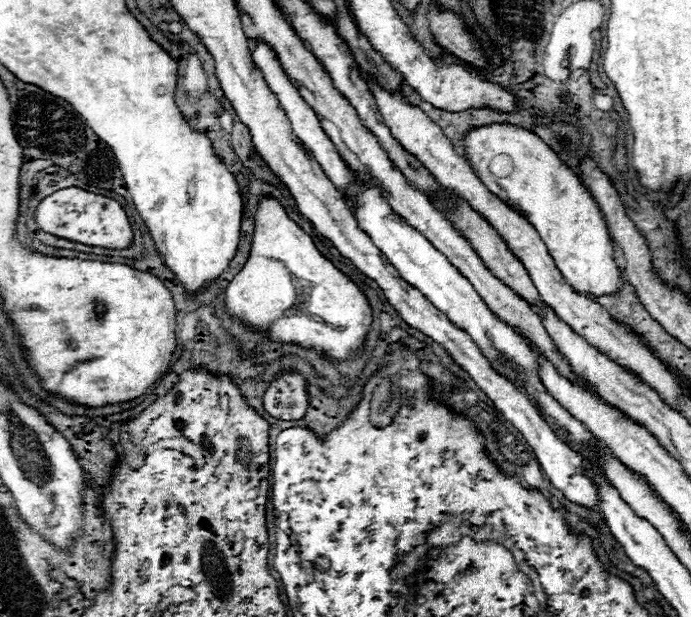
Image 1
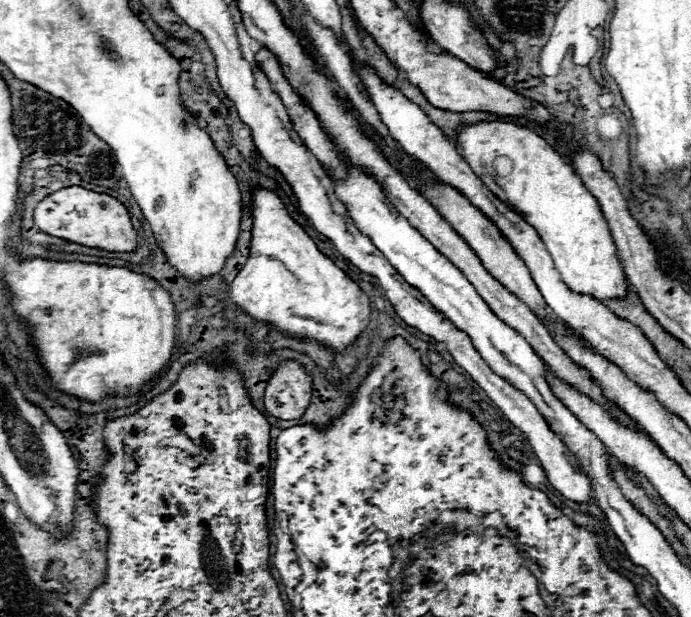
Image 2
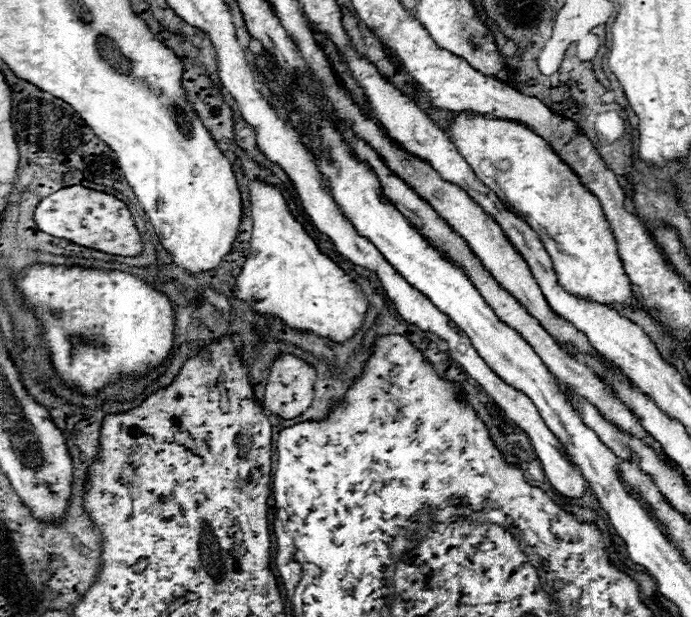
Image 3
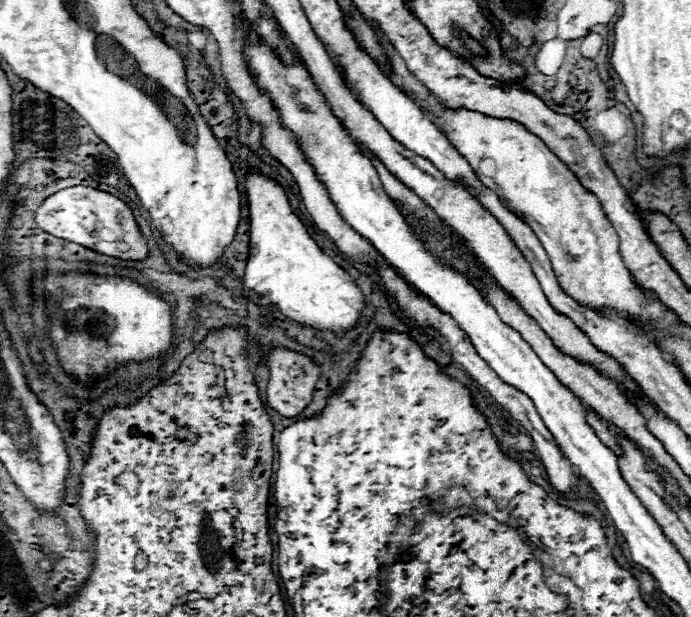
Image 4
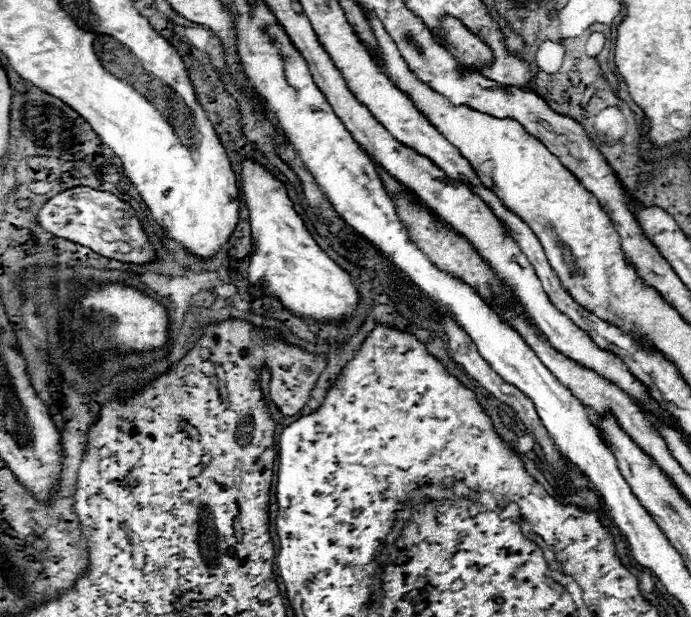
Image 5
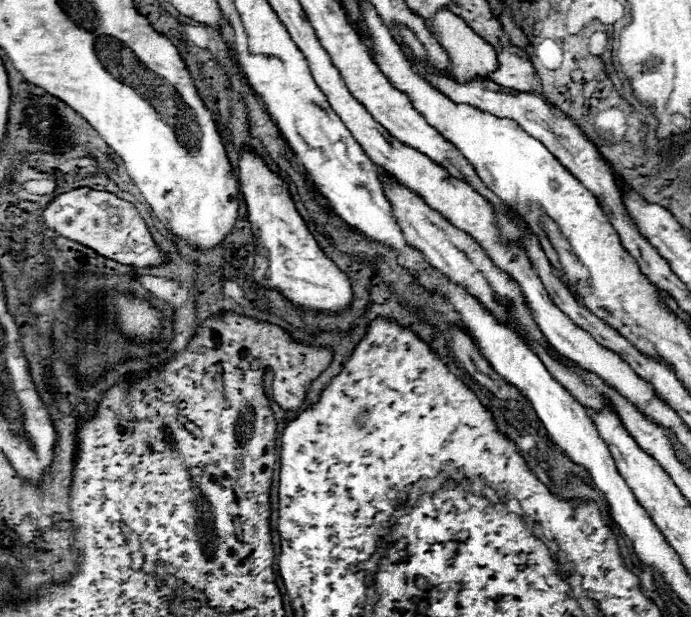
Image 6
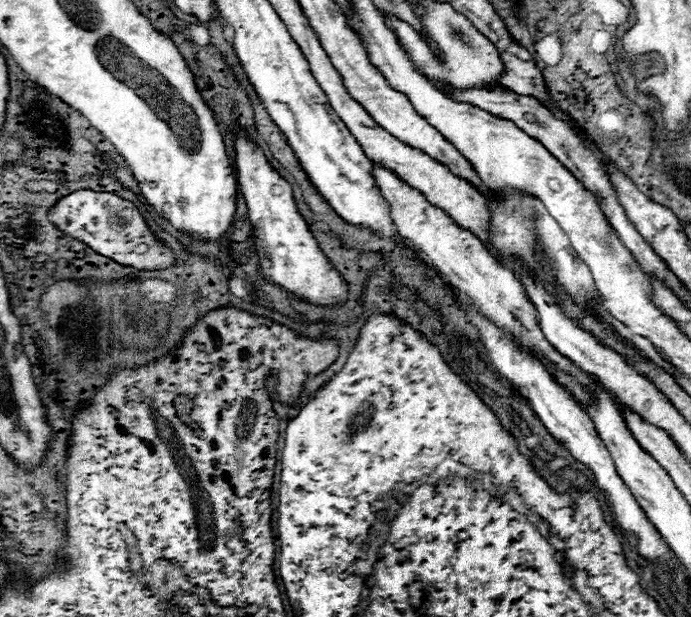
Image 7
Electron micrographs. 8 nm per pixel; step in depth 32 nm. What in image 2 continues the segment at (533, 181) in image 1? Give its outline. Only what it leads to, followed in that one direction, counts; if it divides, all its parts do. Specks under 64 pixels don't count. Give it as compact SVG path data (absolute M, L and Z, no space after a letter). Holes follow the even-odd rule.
M480 122L460 130L458 146L474 174L490 192L536 228L556 270L572 292L588 294L596 300L626 294L626 276L618 264L616 246L598 200L586 190L572 166L568 166L536 132L512 122ZM498 156L508 156L512 160L512 172L508 176L494 174L492 162Z

